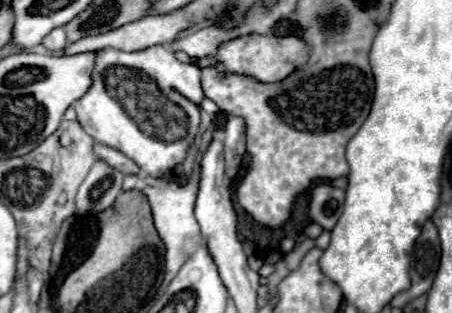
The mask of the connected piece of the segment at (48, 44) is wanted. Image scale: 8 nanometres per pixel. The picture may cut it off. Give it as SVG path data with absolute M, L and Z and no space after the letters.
M57 27L53 29L45 39L43 39L43 47L49 51L61 51L61 47L65 47L67 37L65 37L65 29Z

